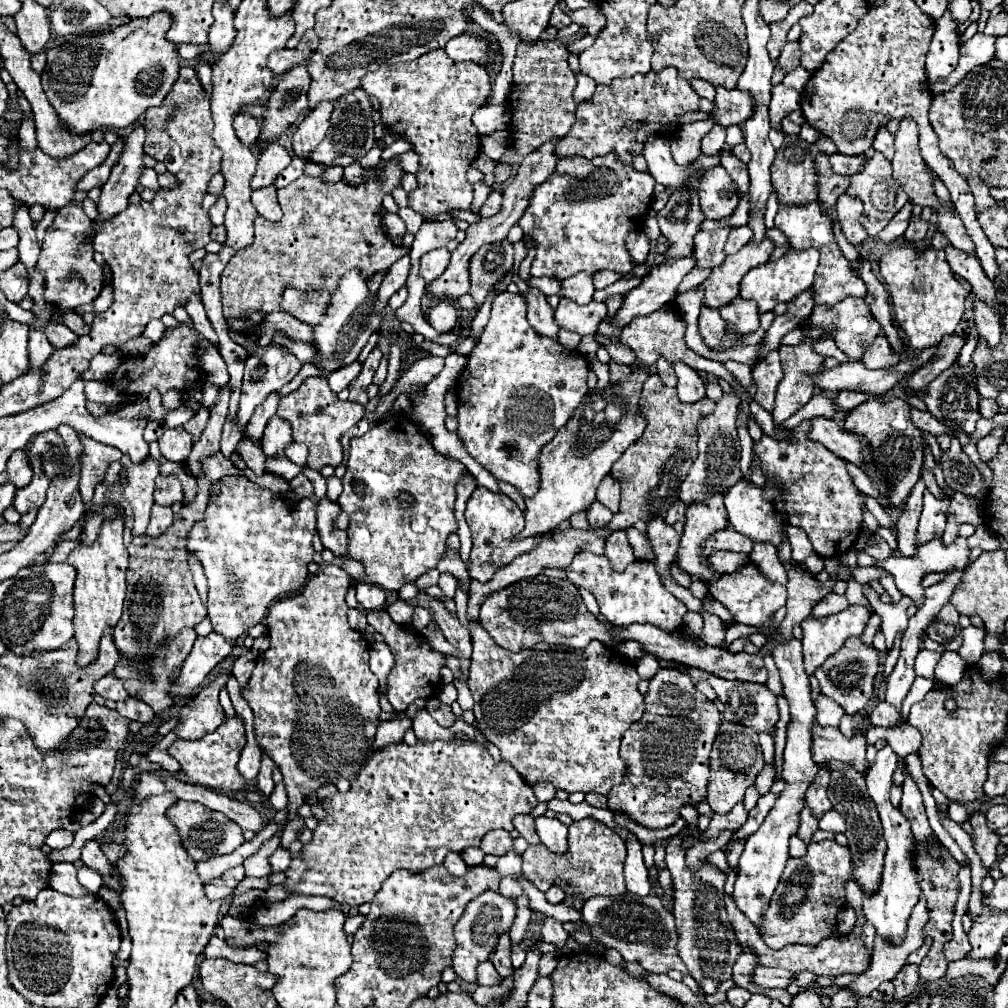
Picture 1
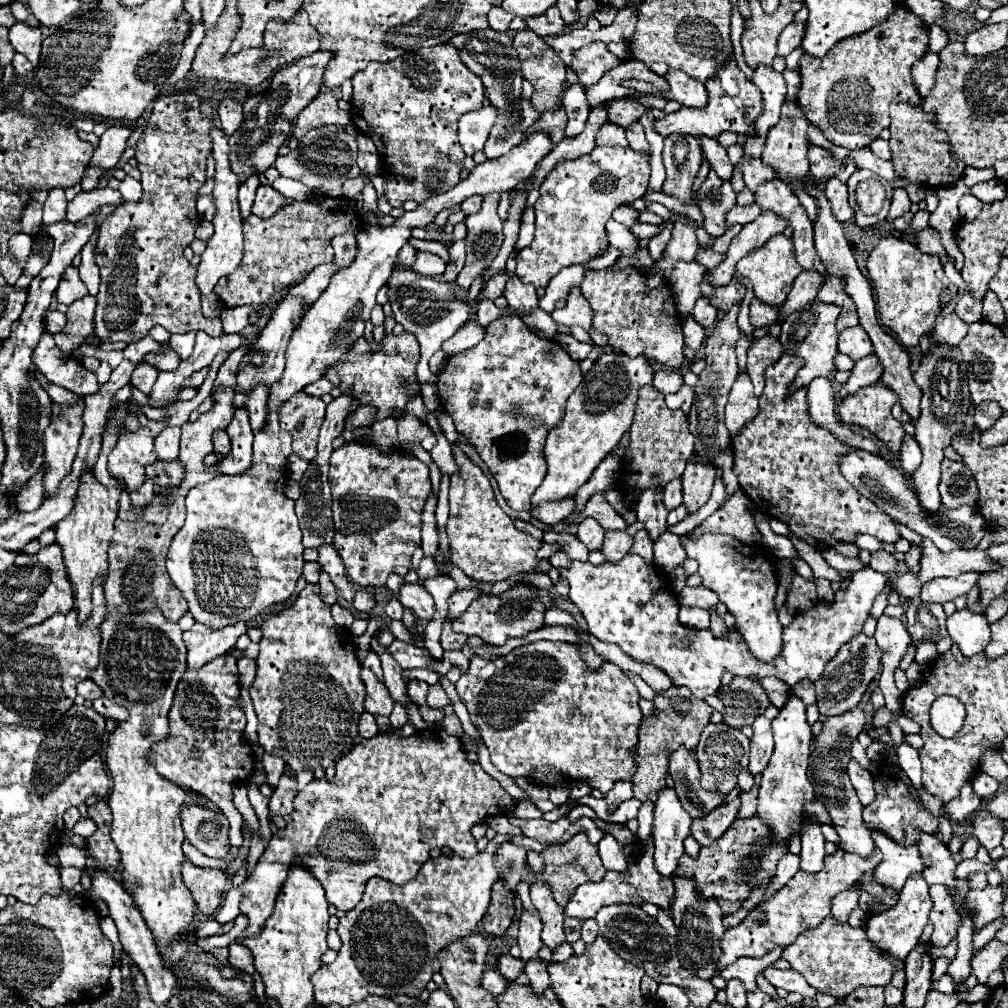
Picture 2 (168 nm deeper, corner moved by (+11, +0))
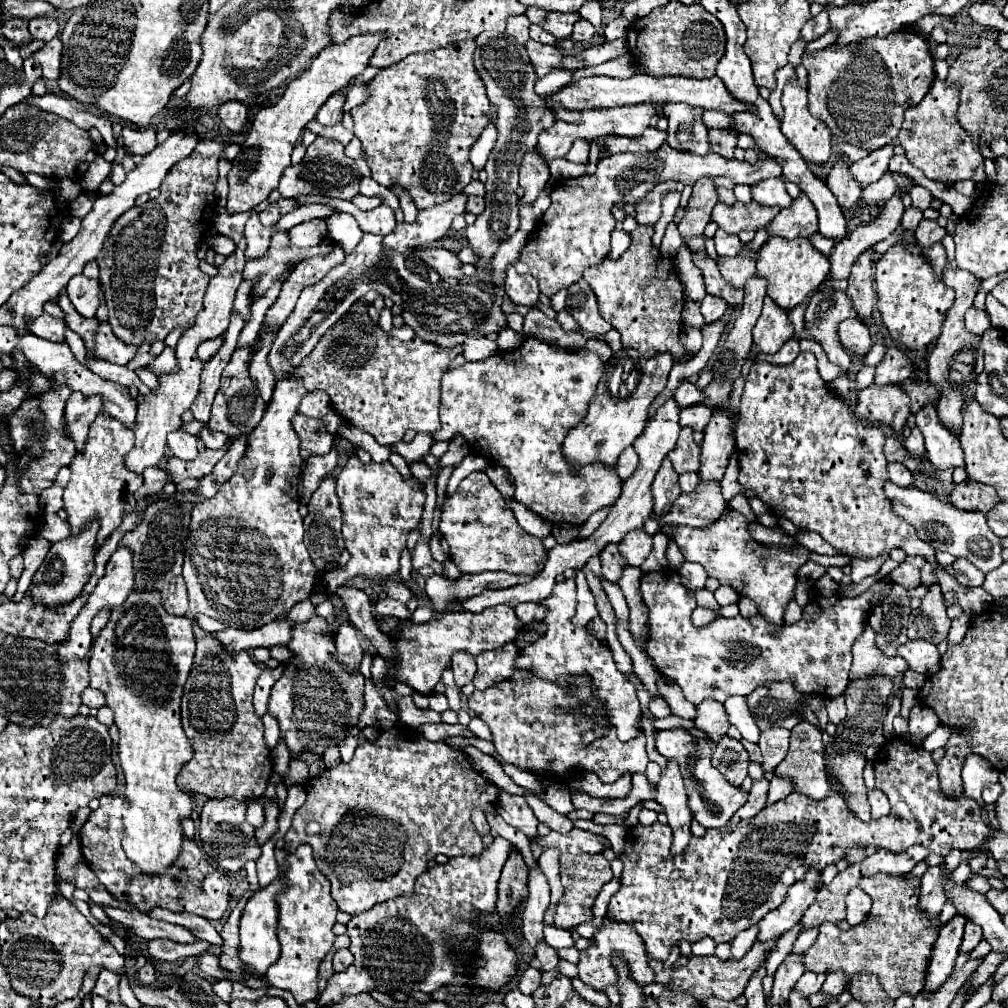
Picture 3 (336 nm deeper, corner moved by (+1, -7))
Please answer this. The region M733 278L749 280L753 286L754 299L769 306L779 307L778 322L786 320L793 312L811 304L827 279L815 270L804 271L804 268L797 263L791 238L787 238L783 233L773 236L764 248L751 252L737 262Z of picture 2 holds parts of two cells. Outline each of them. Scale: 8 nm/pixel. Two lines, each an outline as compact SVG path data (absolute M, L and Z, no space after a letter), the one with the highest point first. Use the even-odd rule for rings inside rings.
M781 233L768 240L764 248L751 252L737 262L733 278L749 280L753 286L754 299L769 304L769 306L780 307L786 300L795 278L803 271L804 268L797 263L795 247L791 238L787 238L785 234Z
M815 270L801 272L795 278L786 300L779 307L778 322L786 320L793 312L811 304L816 299L817 291L820 291L826 279Z

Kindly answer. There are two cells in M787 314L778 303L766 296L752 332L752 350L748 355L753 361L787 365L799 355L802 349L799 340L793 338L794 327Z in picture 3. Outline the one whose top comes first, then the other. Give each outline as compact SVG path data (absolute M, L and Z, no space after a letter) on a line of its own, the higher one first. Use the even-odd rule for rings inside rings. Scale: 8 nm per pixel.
M766 296L760 317L752 332L752 350L748 355L753 361L756 362L761 355L777 353L789 339L793 338L794 327L787 314L778 303Z
M791 338L781 347L781 349L779 349L779 351L777 351L777 353L773 353L772 355L761 355L756 360L756 363L768 361L768 363L774 365L787 365L796 359L801 350L799 340Z

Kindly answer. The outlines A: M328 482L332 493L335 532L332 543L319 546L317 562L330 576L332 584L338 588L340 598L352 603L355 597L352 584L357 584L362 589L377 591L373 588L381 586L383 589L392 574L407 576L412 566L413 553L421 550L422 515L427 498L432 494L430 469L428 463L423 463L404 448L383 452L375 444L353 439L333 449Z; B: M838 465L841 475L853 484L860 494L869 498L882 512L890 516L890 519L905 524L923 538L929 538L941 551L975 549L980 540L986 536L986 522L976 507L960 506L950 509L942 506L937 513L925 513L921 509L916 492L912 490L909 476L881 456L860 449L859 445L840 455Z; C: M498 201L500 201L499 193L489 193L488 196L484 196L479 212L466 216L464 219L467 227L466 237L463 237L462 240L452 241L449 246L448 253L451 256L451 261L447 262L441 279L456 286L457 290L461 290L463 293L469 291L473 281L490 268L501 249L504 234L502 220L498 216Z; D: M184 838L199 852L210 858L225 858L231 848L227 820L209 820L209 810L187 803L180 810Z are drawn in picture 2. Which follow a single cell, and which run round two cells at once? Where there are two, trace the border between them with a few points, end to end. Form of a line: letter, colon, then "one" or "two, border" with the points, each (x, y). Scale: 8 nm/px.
A: two, border (332, 543), (338, 551), (346, 576), (352, 583)
B: one
C: two, border (466, 237), (464, 264), (456, 275), (455, 285)
D: one

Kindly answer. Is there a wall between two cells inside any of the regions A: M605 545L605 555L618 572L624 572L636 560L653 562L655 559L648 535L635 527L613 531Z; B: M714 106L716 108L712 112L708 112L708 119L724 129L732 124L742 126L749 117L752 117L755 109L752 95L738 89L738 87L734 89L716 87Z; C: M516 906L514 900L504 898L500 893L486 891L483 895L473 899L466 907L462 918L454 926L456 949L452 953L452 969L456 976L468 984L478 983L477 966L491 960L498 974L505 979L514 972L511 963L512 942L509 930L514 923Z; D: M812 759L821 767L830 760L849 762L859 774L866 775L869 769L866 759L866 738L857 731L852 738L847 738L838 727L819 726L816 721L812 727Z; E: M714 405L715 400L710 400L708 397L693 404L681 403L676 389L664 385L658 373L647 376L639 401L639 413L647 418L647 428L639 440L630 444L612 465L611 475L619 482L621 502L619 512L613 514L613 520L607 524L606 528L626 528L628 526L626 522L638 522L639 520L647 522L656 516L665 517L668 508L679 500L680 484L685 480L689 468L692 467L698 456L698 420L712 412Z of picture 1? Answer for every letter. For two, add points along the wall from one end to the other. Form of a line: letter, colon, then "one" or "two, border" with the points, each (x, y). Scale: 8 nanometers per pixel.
A: two, border (626, 530), (628, 543), (636, 559)
B: one
C: two, border (508, 931), (503, 931), (498, 936), (496, 946), (490, 957), (491, 959)
D: one
E: one

